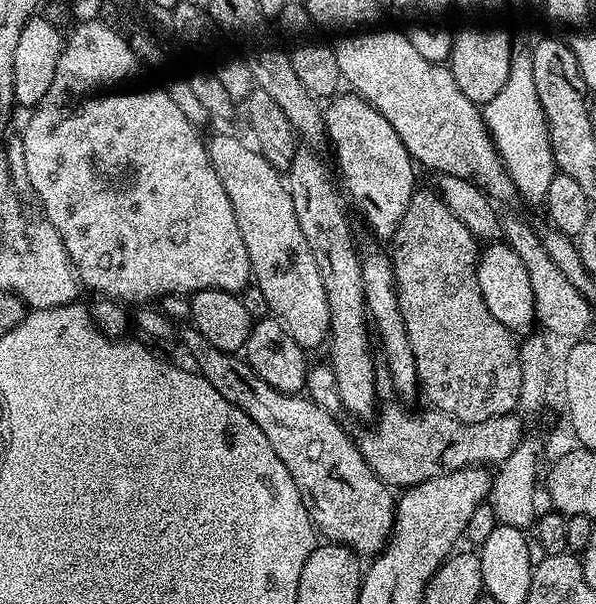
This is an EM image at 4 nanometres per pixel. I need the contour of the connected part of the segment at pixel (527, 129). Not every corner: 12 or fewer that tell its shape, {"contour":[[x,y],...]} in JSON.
{"contour":[[529,49],[481,107],[526,202],[545,203],[556,167]]}

